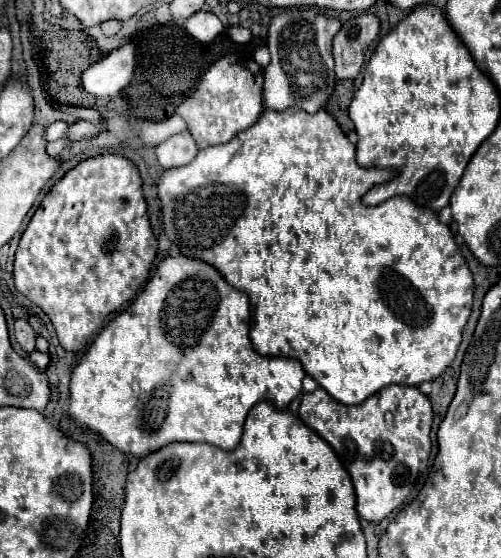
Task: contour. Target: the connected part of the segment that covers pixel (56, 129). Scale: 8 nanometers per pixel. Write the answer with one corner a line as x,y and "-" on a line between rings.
55,121
53,125
47,127
47,141
61,139
69,131
69,127
71,127
71,123
67,123
67,121

